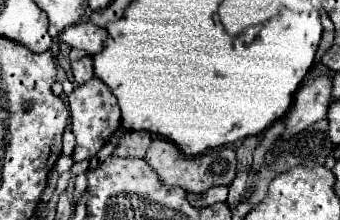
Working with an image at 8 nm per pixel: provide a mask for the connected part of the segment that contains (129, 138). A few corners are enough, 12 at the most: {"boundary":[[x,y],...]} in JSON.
{"boundary":[[126,131],[112,155],[144,157],[148,131]]}

